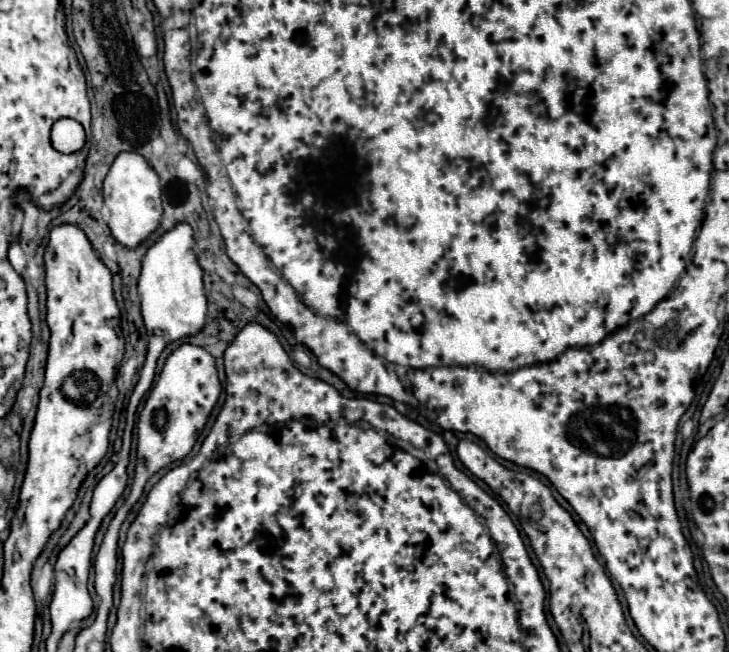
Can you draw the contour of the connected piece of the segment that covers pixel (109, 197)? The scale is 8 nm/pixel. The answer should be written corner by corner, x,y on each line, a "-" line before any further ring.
120,153
112,163
104,179
104,205
110,211
108,227
112,237
128,247
138,247
150,233
154,233
162,219
162,201
160,201
160,179
150,167
150,163
138,153

